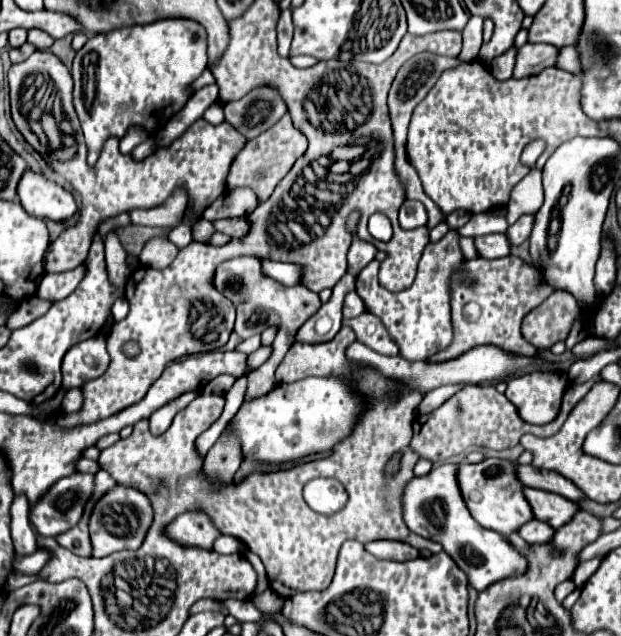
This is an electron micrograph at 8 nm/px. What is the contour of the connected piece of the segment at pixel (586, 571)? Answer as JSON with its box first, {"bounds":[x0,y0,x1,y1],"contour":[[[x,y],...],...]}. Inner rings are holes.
{"bounds":[573,557,601,589],"contour":[[[595,557],[595,559],[591,559],[591,561],[583,561],[583,563],[579,563],[577,569],[575,569],[575,575],[573,575],[573,583],[581,589],[581,587],[585,585],[585,581],[597,571],[599,563],[601,563],[601,557]]]}

